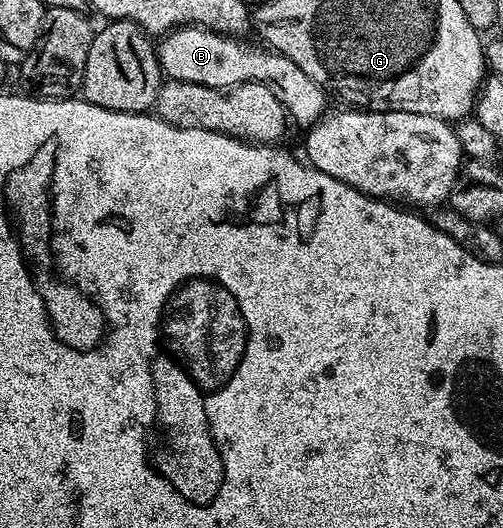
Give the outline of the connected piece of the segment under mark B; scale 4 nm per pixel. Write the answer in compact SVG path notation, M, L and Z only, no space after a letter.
M176 27L175 30L167 32L162 36L157 47L159 66L167 79L177 81L189 81L199 85L210 87L232 87L238 83L260 83L281 101L281 105L287 110L288 116L304 127L314 126L326 112L325 98L327 93L307 73L302 72L289 57L285 57L279 51L272 51L258 42L246 43L248 40L243 37L236 37L217 31L207 31L203 27Z

